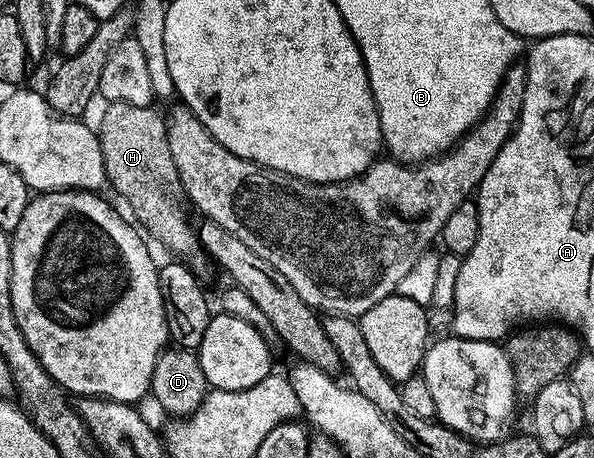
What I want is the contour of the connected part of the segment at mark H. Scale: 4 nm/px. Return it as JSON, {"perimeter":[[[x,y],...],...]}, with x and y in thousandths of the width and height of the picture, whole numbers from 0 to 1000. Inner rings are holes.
{"perimeter":[[[192,223],[177,229],[173,236],[177,240],[175,251],[168,258],[168,275],[165,273],[165,299],[168,303],[172,341],[175,343],[182,406],[187,413],[195,413],[222,448],[222,459],[229,465],[231,476],[227,476],[227,483],[241,496],[246,511],[246,500],[249,500],[251,513],[247,511],[247,517],[258,531],[261,531],[259,526],[271,528],[290,552],[285,557],[301,559],[305,566],[316,568],[323,552],[338,544],[337,522],[332,496],[316,487],[316,467],[303,452],[303,432],[306,441],[303,386],[293,367],[293,349],[286,341],[283,299],[279,297],[281,269],[278,251],[271,242],[268,249],[261,229],[234,231],[232,227]]]}

